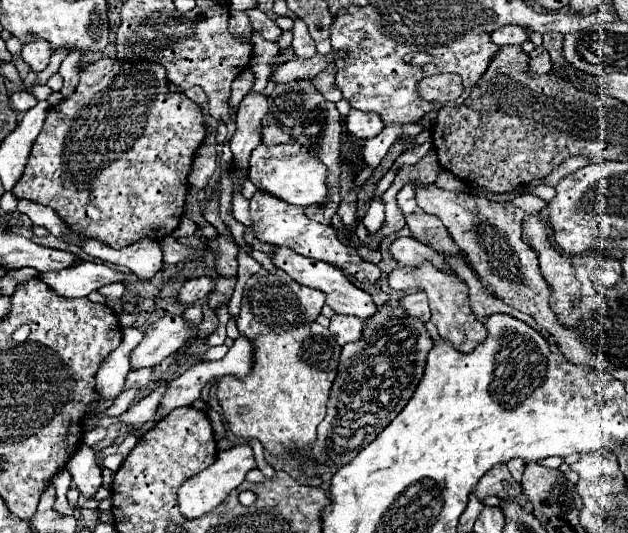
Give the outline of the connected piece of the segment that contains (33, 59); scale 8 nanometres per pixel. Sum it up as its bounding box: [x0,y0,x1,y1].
[22,39,50,71]

